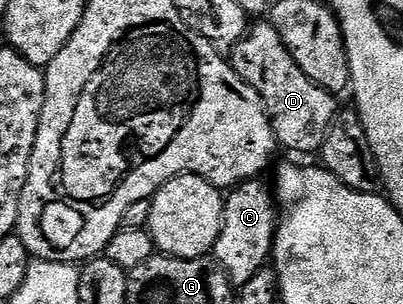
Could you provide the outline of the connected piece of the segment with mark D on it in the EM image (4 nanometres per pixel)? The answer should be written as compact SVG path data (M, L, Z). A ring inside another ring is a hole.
M261 20L258 26L257 23L250 25L245 37L232 47L231 65L239 77L247 84L251 84L251 88L255 88L255 92L259 92L265 105L265 111L268 112L273 125L278 147L285 149L286 146L287 149L294 150L297 154L316 155L320 151L323 140L327 140L327 132L331 128L331 124L337 119L338 99L319 84L315 84L315 80L311 80L311 76L307 76L303 72L303 68L299 68L299 64L295 64L291 52L287 52L287 48L283 44L279 32L275 32L275 28L268 20Z

